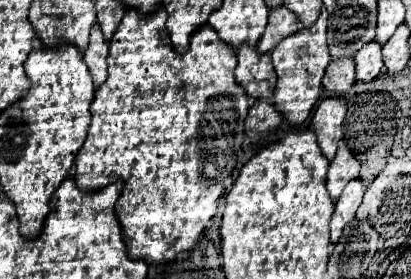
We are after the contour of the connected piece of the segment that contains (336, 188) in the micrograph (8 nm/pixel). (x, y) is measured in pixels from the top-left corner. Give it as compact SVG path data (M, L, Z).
M346 140L338 142L338 152L328 168L328 190L332 200L338 200L344 186L352 178L358 178L358 172L360 172L360 162L356 160L354 152L346 146Z

